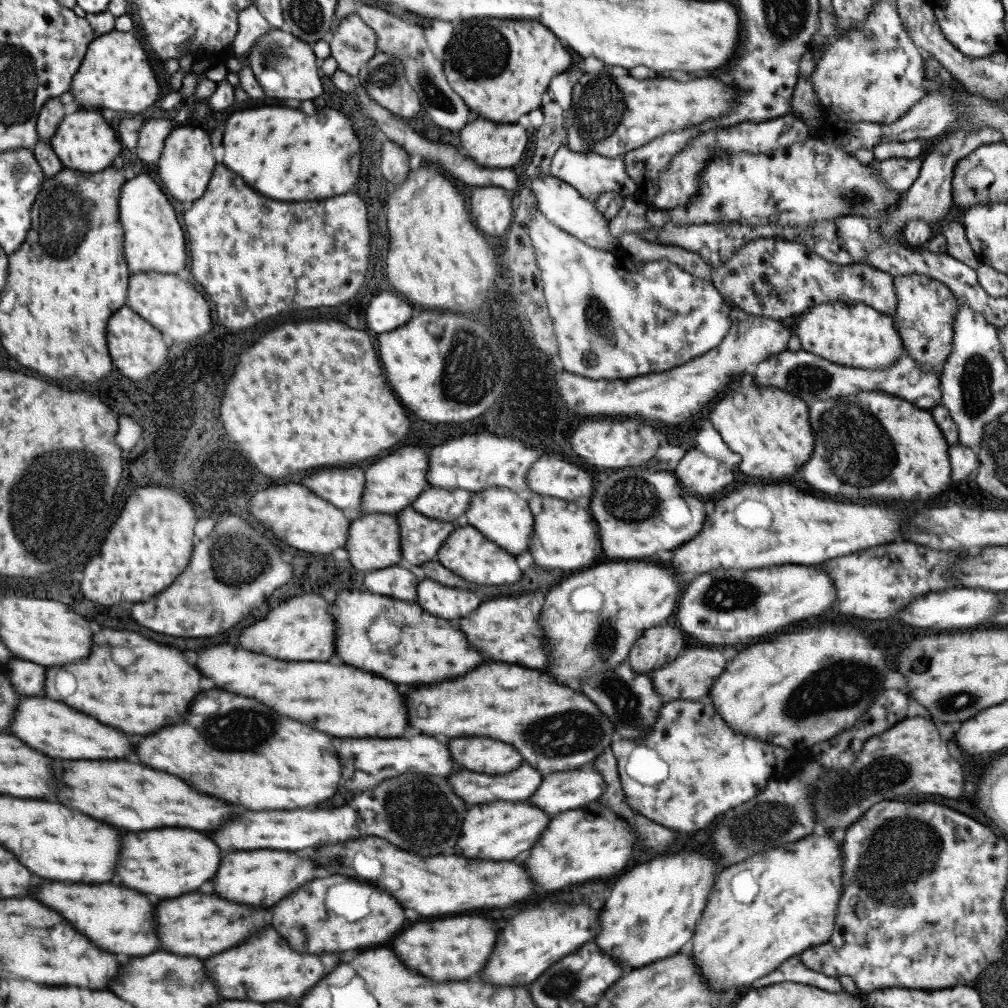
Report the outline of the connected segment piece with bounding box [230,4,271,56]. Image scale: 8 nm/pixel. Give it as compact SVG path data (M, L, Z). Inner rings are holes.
M251 4L243 8L237 16L237 30L230 44L234 55L246 54L255 41L269 29L271 27L261 17L255 5Z

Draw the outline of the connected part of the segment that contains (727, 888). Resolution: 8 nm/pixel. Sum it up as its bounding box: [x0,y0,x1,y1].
[686,834,843,991]

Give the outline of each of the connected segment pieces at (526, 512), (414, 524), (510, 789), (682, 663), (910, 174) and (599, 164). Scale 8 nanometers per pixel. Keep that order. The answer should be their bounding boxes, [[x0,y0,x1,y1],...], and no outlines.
[[464,487,533,556],[395,507,455,568],[447,764,543,804],[647,648,726,702],[867,151,927,194],[550,146,636,202]]

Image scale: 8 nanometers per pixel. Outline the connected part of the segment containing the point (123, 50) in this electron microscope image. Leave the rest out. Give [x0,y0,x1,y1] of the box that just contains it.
[69,29,161,114]

